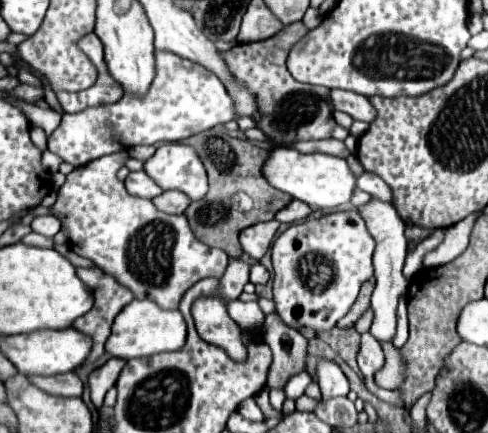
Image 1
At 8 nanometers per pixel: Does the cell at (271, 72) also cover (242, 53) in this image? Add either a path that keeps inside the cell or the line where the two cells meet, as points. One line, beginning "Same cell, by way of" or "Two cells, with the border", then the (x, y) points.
Same cell, by way of (269, 74), (255, 65), (246, 65)

